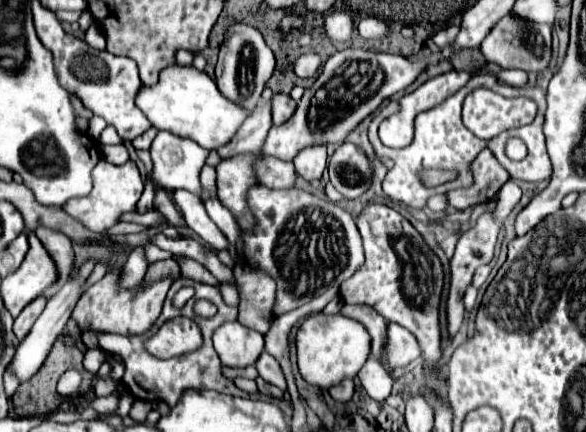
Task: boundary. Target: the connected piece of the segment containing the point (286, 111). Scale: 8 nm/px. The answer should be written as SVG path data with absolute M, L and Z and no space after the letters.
M274 94L272 96L272 120L274 124L284 124L296 110L296 102L288 94Z

